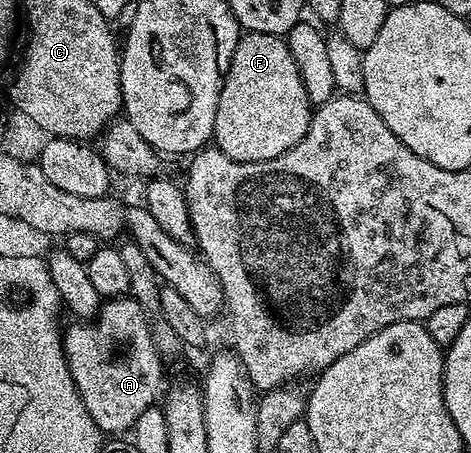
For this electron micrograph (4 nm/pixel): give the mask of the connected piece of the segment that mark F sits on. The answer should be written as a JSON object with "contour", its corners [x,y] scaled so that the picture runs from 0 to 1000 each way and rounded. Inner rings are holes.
{"contour":[[[520,71],[503,88],[495,126],[478,157],[473,199],[465,199],[465,234],[456,243],[456,278],[452,309],[482,349],[507,358],[558,358],[575,349],[592,349],[618,322],[652,296],[652,278],[660,269],[669,238],[656,227],[652,199],[643,190],[643,172],[635,172],[635,146],[626,146],[626,128],[618,128],[611,95],[599,82],[548,71]]]}

